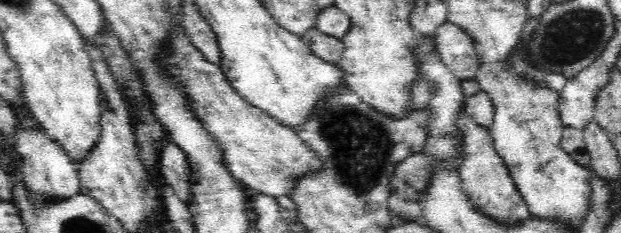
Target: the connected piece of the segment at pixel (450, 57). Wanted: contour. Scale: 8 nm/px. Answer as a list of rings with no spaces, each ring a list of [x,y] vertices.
[[[450,20],[440,24],[436,28],[433,41],[437,55],[454,77],[460,80],[475,80],[479,69],[479,58],[477,57],[475,43],[472,36],[468,35],[468,32],[460,24]]]

